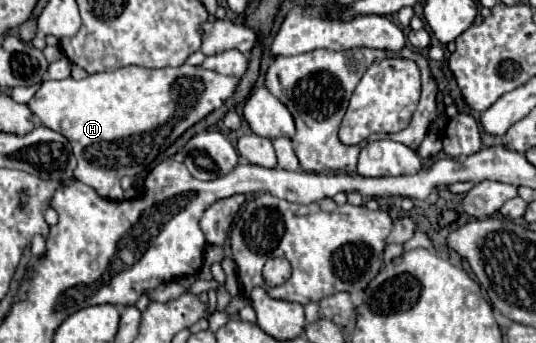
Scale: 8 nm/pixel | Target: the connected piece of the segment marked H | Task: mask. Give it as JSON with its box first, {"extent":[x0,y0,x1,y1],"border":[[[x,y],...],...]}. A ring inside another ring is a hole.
{"extent":[29,66,237,200],"border":[[[125,66],[115,72],[93,74],[83,80],[47,80],[39,86],[35,96],[29,100],[29,110],[41,120],[43,126],[63,134],[77,158],[75,178],[101,194],[107,200],[125,200],[119,180],[123,176],[137,176],[143,172],[163,150],[167,150],[187,128],[203,120],[215,108],[221,108],[223,102],[233,94],[237,78],[221,76],[217,72],[203,70],[201,66],[179,66],[179,68],[161,68],[151,70],[143,66]]]}

